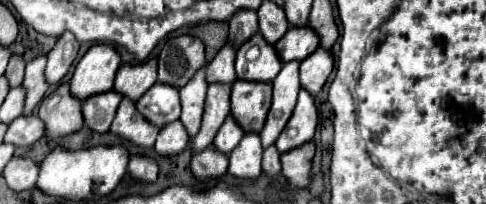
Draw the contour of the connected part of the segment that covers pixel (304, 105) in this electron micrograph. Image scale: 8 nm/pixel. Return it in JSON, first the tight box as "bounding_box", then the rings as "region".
{"bounding_box":[275,89,319,153],"region":[[[301,89],[297,107],[295,107],[289,123],[285,125],[283,133],[279,135],[279,139],[275,143],[277,151],[287,153],[287,151],[295,149],[295,147],[301,147],[301,145],[313,141],[317,121],[319,121],[319,115],[317,115],[315,101],[313,101],[311,95],[307,95],[307,91]]]}

